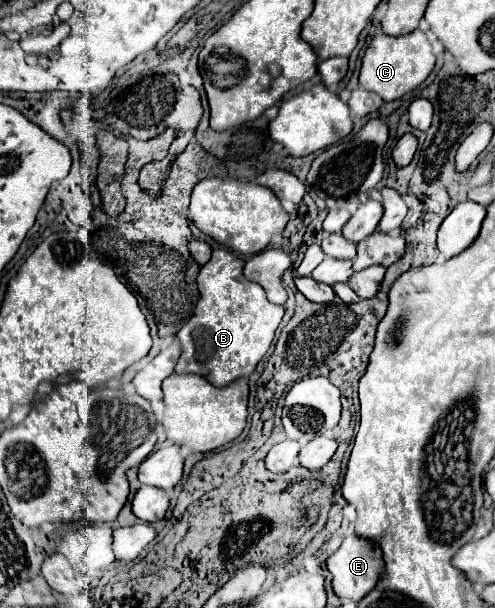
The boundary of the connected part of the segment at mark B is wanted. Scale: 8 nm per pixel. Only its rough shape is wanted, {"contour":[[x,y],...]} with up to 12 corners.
{"contour":[[217,248],[177,332],[179,374],[249,378],[283,318]]}

